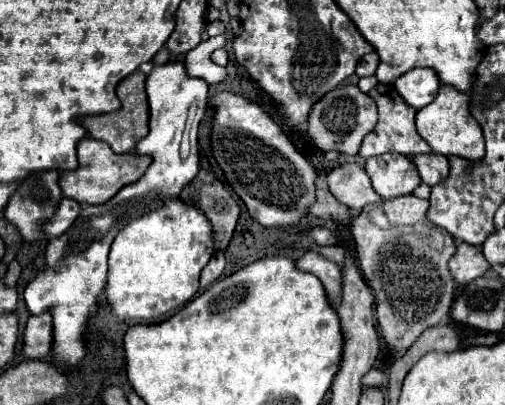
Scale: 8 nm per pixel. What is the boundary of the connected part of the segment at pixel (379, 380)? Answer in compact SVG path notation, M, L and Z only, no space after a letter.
M370 369L366 375L364 375L364 379L362 379L362 383L368 387L386 387L386 375L384 375L384 371L380 371L380 369Z

